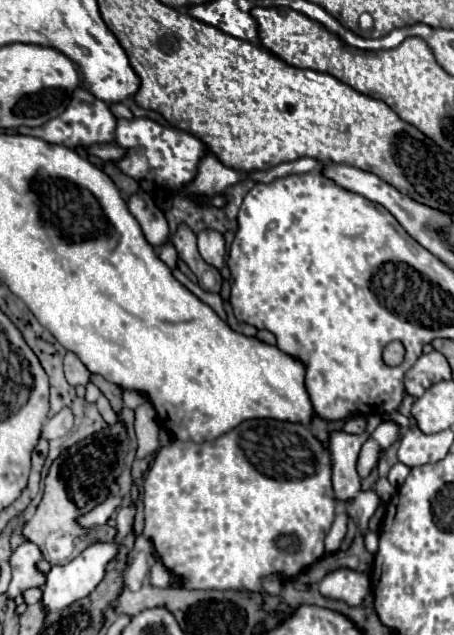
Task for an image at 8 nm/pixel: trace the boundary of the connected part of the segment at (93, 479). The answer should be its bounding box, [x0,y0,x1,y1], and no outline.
[23,425,127,565]

